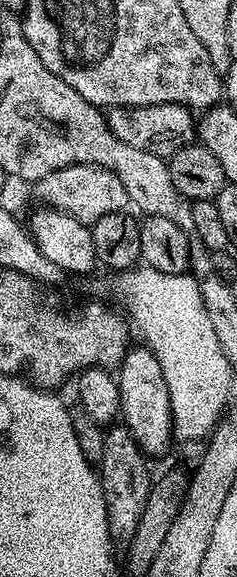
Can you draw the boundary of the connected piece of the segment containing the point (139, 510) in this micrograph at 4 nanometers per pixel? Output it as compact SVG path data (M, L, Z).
M118 422L105 429L103 458L100 463L102 497L106 503L109 535L115 541L118 539L123 546L129 545L134 535L138 533L138 527L144 518L144 510L150 497L152 479L150 480L150 468L146 463L148 463L146 453L138 447L125 424Z

